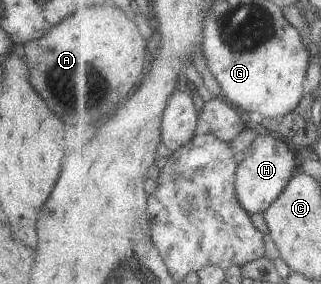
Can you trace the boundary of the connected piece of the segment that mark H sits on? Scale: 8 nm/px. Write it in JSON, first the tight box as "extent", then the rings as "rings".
{"extent":[237,134,302,214],"rings":[[[276,134],[257,135],[252,145],[245,151],[245,158],[240,163],[237,191],[241,203],[250,214],[265,213],[292,183],[292,179],[301,169],[302,153],[291,143]]]}

